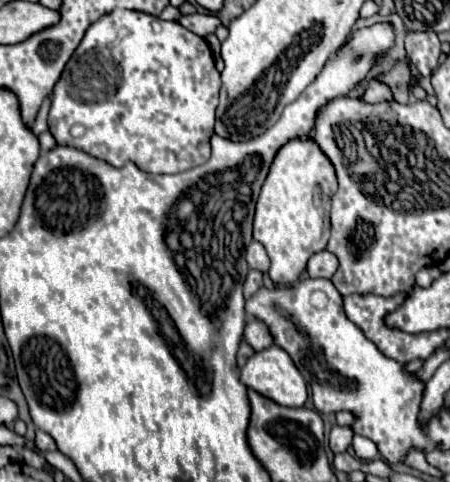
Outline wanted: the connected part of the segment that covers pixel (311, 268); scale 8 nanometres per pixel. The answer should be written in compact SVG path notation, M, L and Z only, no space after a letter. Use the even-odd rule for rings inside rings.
M321 250L317 254L313 254L307 262L307 274L311 278L331 278L335 274L339 266L339 260L335 254L327 252L327 250Z

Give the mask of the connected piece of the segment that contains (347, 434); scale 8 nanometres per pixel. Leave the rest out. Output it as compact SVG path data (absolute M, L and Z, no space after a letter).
M337 424L333 426L331 436L329 436L329 444L335 454L345 452L351 446L351 440L353 440L353 432L349 426L337 426Z

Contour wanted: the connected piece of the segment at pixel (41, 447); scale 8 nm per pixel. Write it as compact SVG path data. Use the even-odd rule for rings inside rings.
M37 430L35 432L35 446L37 446L39 452L51 452L51 450L57 448L55 446L55 440L49 434L45 434L43 430Z

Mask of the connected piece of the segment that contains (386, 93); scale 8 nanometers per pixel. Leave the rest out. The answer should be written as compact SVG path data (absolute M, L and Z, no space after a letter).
M369 82L369 88L365 90L365 96L363 96L363 100L365 102L383 102L383 100L391 100L393 96L391 96L391 90L385 86L385 84L381 84L381 82Z

